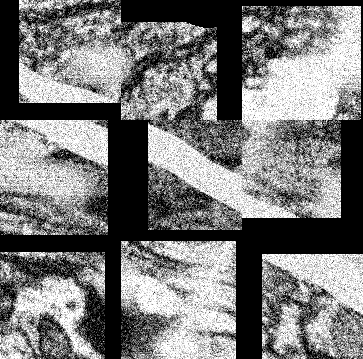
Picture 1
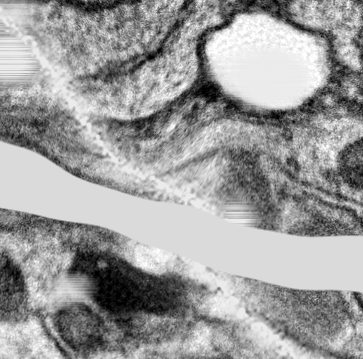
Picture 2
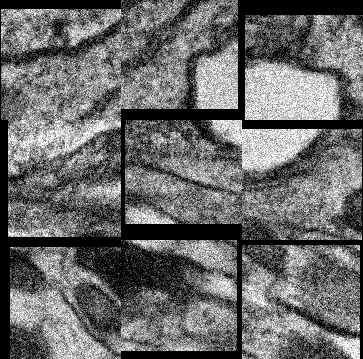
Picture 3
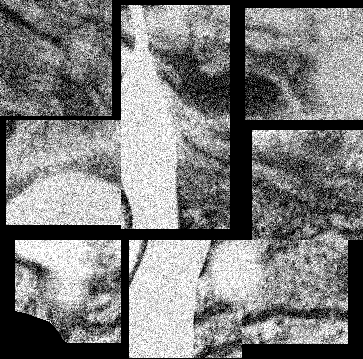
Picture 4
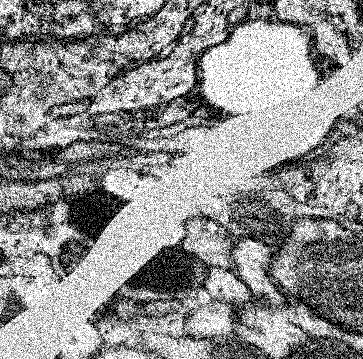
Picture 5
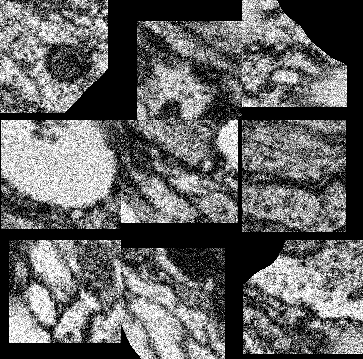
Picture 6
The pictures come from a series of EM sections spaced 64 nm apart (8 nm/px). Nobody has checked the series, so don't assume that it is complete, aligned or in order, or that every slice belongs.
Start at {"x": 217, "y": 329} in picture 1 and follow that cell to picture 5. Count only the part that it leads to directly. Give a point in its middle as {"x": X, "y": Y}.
{"x": 223, "y": 285}

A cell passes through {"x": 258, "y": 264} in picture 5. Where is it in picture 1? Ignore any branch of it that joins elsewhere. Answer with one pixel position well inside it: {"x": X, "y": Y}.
{"x": 287, "y": 338}

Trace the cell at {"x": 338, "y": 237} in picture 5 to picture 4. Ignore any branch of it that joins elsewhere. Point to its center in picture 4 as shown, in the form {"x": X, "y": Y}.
{"x": 0, "y": 53}

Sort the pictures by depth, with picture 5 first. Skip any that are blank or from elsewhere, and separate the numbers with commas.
5, 2, 3, 4, 6, 1

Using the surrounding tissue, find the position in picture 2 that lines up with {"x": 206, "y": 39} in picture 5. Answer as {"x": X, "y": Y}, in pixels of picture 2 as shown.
{"x": 207, "y": 22}

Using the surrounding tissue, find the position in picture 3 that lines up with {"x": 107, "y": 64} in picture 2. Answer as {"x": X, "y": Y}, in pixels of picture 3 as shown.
{"x": 104, "y": 95}

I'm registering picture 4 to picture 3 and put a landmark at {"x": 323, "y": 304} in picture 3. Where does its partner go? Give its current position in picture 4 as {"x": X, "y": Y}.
{"x": 15, "y": 41}

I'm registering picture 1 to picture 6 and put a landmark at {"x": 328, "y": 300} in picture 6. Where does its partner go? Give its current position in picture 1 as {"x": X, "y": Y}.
{"x": 27, "y": 143}

